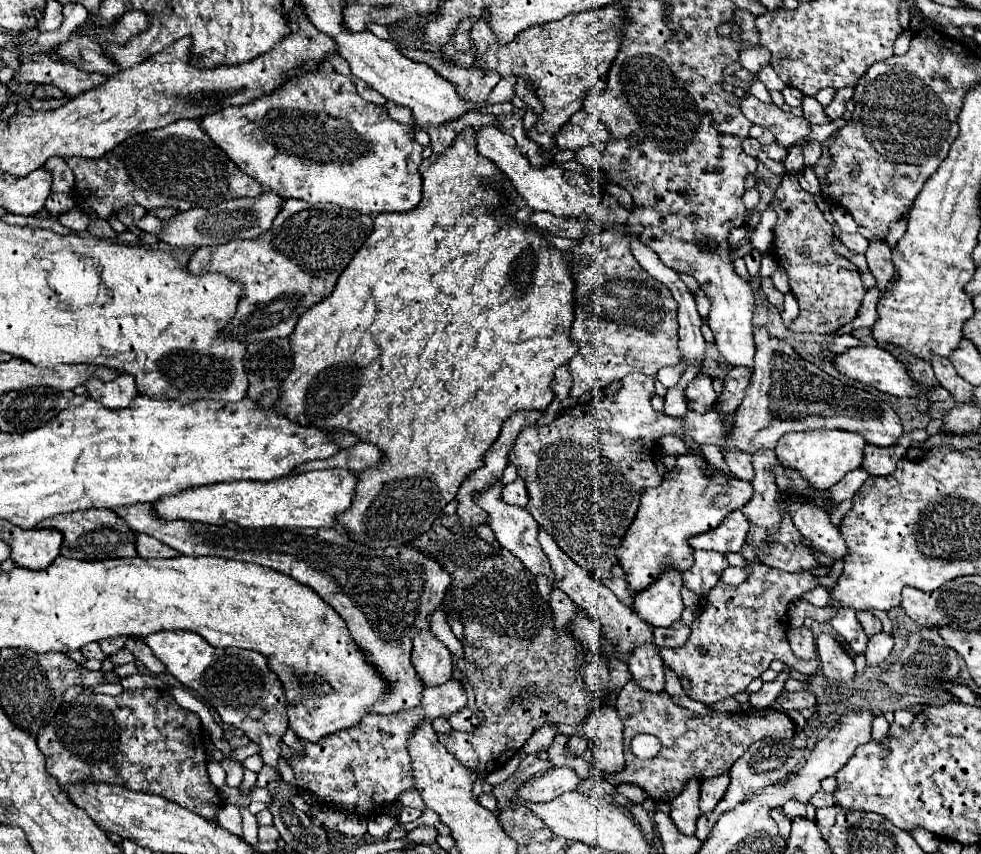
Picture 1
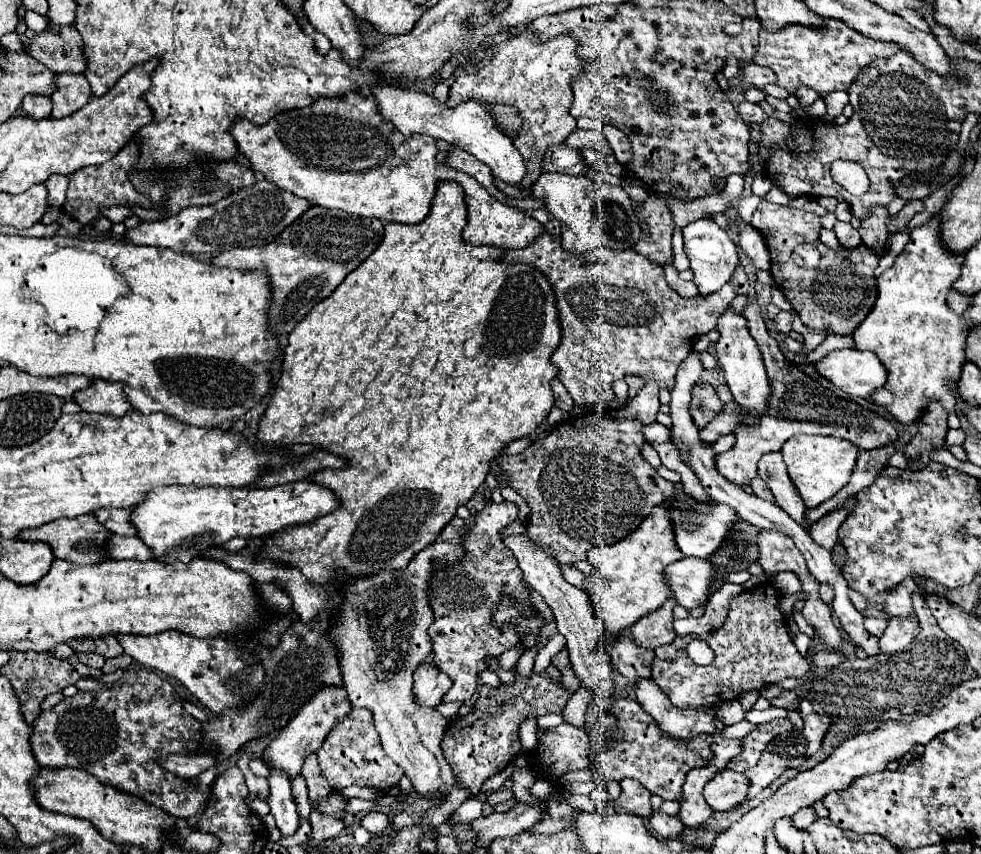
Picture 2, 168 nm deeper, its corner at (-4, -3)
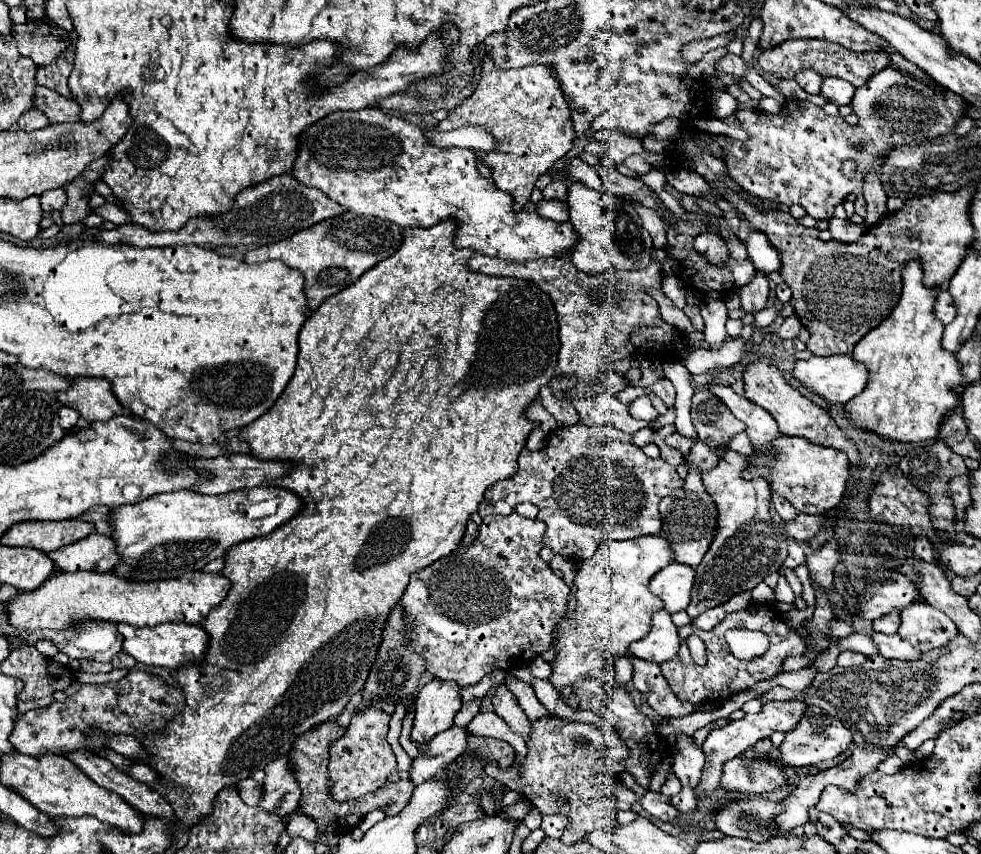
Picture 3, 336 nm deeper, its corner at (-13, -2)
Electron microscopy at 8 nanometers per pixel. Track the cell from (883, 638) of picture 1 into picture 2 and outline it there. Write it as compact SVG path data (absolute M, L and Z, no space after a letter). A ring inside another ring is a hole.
M894 617L888 621L884 635L880 637L880 653L896 653L904 651L910 641L918 635L918 619L902 619Z

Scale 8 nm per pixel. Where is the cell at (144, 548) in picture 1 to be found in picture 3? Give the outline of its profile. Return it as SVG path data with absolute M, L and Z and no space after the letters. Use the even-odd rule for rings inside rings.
M91 534L85 540L77 540L77 544L69 544L59 548L57 552L49 552L57 570L79 572L79 570L95 570L107 572L119 562L117 550L109 536Z

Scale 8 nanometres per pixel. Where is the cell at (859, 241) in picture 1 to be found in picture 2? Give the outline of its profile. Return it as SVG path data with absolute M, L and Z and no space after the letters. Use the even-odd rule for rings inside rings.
M838 221L836 227L834 227L834 233L836 233L838 241L840 241L844 247L848 247L848 249L856 249L856 247L860 247L860 243L862 243L860 233L858 233L850 223Z

